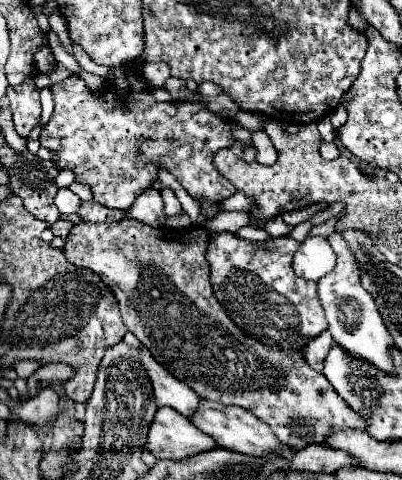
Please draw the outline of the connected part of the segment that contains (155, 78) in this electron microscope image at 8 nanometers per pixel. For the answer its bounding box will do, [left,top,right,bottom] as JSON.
[143,62,171,88]

